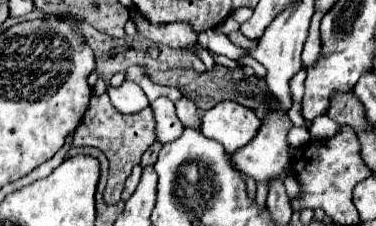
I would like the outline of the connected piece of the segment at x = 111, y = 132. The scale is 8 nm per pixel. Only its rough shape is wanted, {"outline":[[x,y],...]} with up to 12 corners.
{"outline":[[92,95],[72,147],[108,157],[104,203],[154,143],[150,107],[124,115],[108,95]]}

